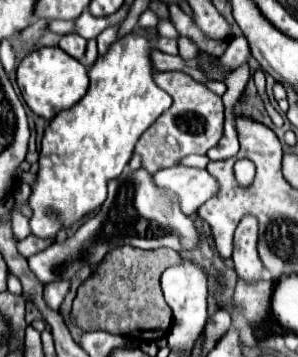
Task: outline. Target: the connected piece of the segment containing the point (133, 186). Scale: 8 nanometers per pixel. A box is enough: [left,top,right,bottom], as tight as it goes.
[28,168,200,284]

